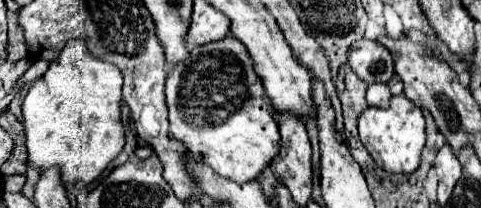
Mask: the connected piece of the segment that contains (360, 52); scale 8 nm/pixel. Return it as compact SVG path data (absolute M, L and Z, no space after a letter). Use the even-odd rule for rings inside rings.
M360 39L350 47L348 63L354 73L366 83L388 83L394 75L390 51L370 39Z

